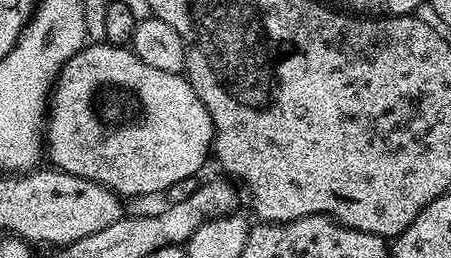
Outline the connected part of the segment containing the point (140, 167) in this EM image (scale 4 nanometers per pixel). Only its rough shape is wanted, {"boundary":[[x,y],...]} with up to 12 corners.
{"boundary":[[88,43],[55,80],[45,152],[120,197],[212,155],[183,74]]}

